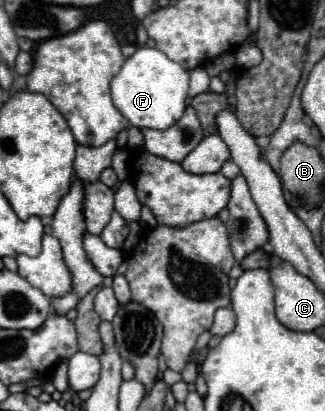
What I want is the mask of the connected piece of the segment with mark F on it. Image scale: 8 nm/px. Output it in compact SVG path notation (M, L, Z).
M150 46L137 47L112 80L112 102L132 126L164 130L176 124L184 114L188 84L190 72L170 60L164 52Z

